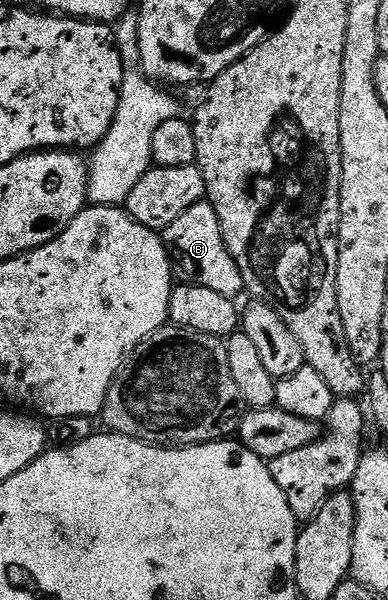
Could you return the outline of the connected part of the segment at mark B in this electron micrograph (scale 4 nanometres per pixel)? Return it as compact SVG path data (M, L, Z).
M208 200L196 202L175 224L163 231L165 248L173 263L174 275L181 282L199 284L199 288L211 288L223 296L234 300L246 293L243 272L239 272L239 264L235 264L235 256L227 252L227 244L223 240L223 232L219 228L219 216L215 216L215 208Z

